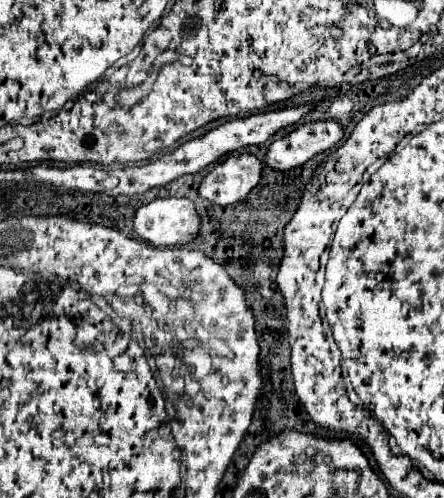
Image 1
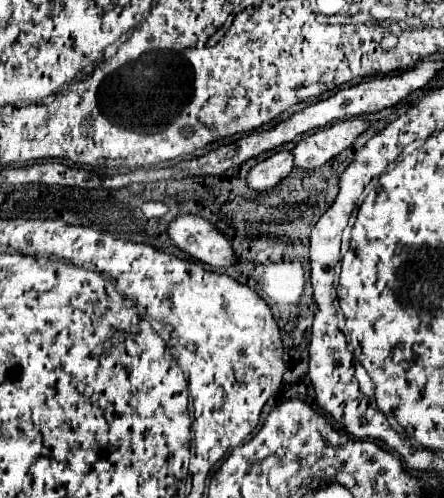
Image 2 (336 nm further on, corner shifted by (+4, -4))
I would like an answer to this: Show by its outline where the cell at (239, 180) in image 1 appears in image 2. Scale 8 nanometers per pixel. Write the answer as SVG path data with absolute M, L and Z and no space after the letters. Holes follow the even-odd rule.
M277 152L265 160L261 160L257 166L253 166L247 174L247 186L251 190L263 192L273 186L277 186L293 168L293 156L291 152Z

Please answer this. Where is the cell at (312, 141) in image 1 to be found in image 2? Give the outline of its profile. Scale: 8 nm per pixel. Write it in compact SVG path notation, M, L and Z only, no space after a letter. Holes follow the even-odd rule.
M361 118L341 120L329 128L321 128L313 134L307 134L293 148L293 164L297 168L319 168L345 148L367 128L369 124Z

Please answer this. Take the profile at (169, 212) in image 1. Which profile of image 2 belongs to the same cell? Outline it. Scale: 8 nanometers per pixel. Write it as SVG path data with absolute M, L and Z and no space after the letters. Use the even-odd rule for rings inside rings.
M197 214L175 216L165 230L165 236L187 256L209 264L211 268L227 268L237 262L229 240L205 218Z

